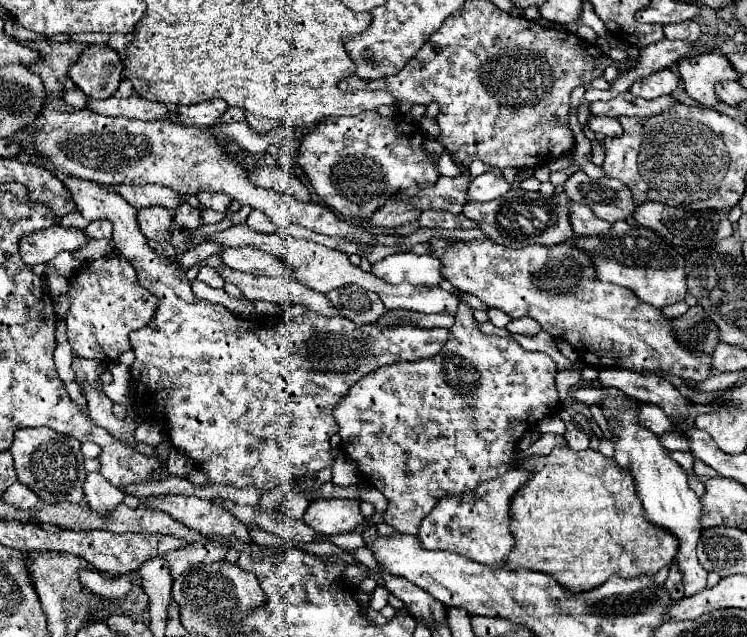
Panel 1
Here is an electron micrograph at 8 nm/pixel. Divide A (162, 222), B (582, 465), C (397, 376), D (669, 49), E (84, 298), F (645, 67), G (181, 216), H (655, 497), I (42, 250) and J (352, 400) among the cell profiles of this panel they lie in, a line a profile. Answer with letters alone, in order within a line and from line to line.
A
B
C J
D F
E
G
H
I

